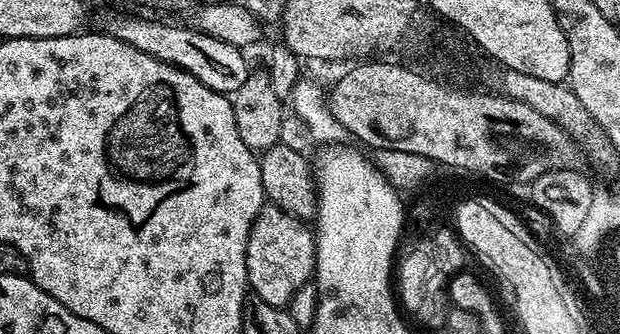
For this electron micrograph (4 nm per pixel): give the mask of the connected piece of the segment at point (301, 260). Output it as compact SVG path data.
M265 203L250 230L246 266L248 286L255 299L275 308L287 309L294 294L313 279L316 271L316 237L313 229L303 219L292 216L276 204Z

